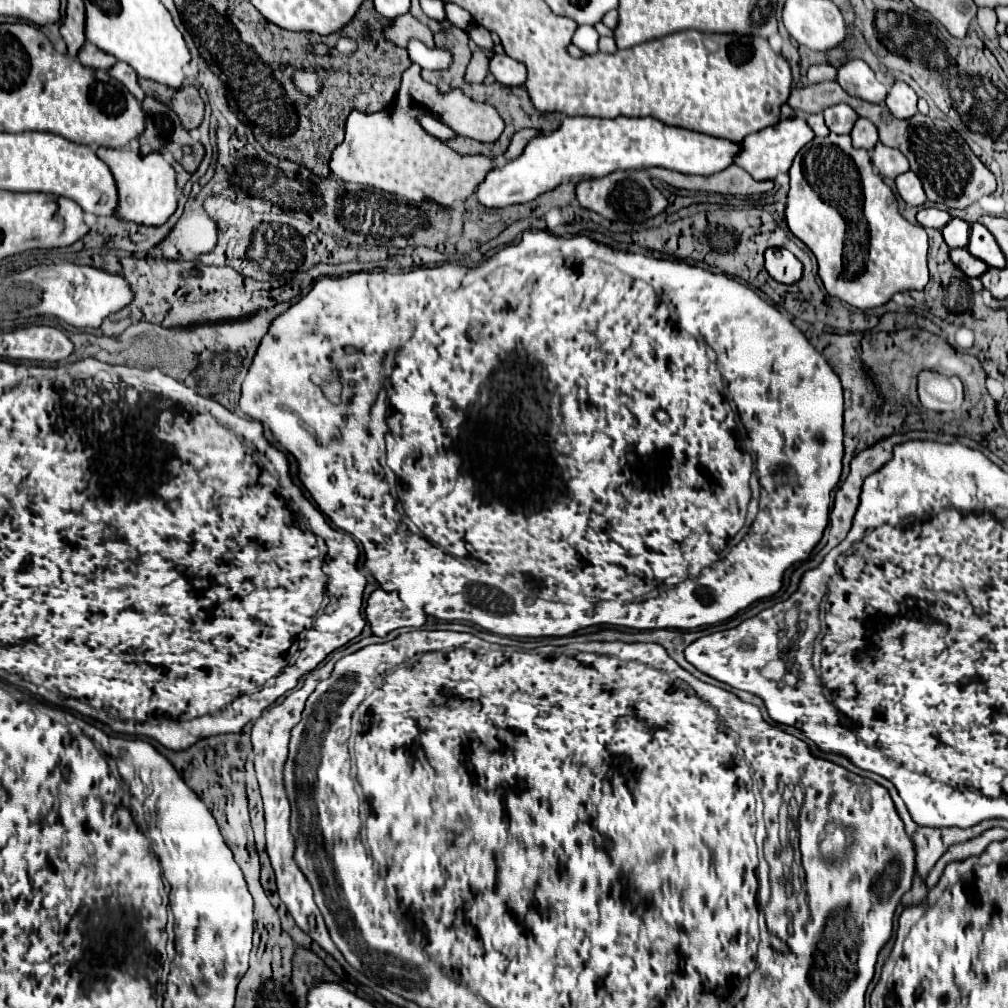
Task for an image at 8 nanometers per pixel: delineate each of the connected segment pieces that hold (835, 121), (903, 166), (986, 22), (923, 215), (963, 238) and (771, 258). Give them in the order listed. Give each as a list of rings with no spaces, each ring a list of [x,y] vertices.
[[[838,103],[838,105],[832,105],[828,109],[822,111],[824,115],[824,121],[826,121],[826,127],[832,131],[832,133],[838,133],[838,135],[848,135],[854,127],[854,121],[858,119],[856,111],[850,109],[846,103]]]
[[[882,143],[876,145],[876,151],[872,155],[872,163],[880,171],[880,175],[888,177],[888,179],[896,179],[898,175],[902,175],[910,169],[908,159],[900,151],[894,151]]]
[[[982,7],[977,11],[977,20],[980,23],[980,27],[982,27],[982,31],[986,33],[986,37],[996,41],[998,39],[998,35],[996,35],[996,23],[998,23],[996,11],[988,9],[988,7]]]
[[[922,209],[918,213],[918,223],[922,227],[934,227],[934,229],[942,229],[952,217],[948,215],[948,211],[942,209]]]
[[[952,219],[944,229],[942,235],[946,239],[946,243],[956,249],[956,247],[966,247],[968,245],[968,237],[970,237],[970,225],[962,219]]]
[[[768,249],[766,269],[780,283],[796,283],[802,277],[802,263],[788,249]]]

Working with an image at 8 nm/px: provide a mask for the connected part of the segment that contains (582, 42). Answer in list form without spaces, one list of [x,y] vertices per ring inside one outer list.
[[[580,25],[572,37],[572,43],[586,55],[594,55],[598,51],[598,33],[594,27]]]

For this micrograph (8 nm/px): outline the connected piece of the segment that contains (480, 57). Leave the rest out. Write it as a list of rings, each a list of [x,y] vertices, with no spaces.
[[[474,51],[472,59],[468,63],[466,75],[464,75],[466,83],[484,83],[486,75],[488,75],[488,63],[490,63],[490,59],[482,51]]]

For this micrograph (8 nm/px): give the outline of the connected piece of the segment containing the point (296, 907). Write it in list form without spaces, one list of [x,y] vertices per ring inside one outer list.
[[[405,628],[397,629],[390,632],[385,638],[371,635],[363,638],[359,642],[347,645],[333,652],[329,661],[314,669],[312,673],[306,675],[304,685],[296,691],[292,691],[280,705],[274,705],[270,709],[266,709],[262,713],[262,717],[252,725],[252,747],[254,747],[254,767],[256,767],[256,777],[258,777],[258,785],[260,785],[260,793],[262,793],[262,801],[264,801],[264,819],[266,819],[266,853],[272,861],[272,869],[276,873],[276,885],[278,885],[278,895],[282,899],[282,903],[286,905],[288,913],[294,917],[296,925],[312,937],[312,941],[316,941],[326,953],[330,953],[342,967],[346,967],[346,959],[342,957],[342,953],[338,951],[338,947],[332,943],[332,939],[328,937],[328,929],[324,925],[322,913],[314,903],[312,897],[312,887],[308,883],[308,879],[304,877],[304,873],[300,871],[300,867],[294,861],[294,851],[296,851],[296,839],[290,831],[290,801],[286,795],[286,787],[284,787],[284,763],[288,759],[288,741],[290,741],[290,731],[292,727],[300,721],[300,713],[304,709],[304,703],[308,699],[308,695],[316,689],[316,685],[326,679],[334,668],[335,663],[342,657],[352,654],[370,643],[383,643],[393,640],[400,634],[408,631]]]

